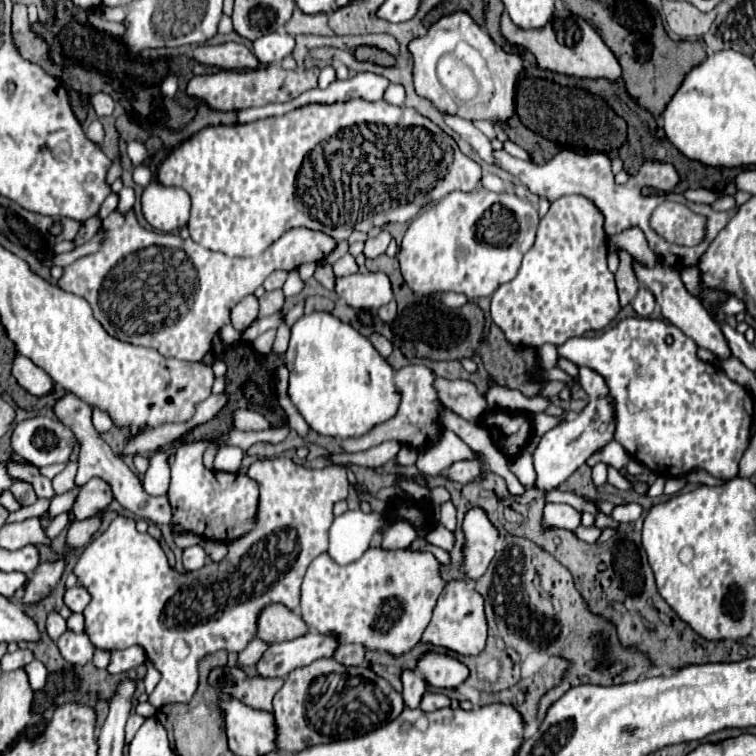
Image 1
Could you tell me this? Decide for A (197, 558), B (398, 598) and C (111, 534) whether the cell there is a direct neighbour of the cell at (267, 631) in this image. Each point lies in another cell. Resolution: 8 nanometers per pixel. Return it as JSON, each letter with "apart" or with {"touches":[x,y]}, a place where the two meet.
{"A":"apart","B":{"touches":[303,620]},"C":{"touches":[266,607]}}

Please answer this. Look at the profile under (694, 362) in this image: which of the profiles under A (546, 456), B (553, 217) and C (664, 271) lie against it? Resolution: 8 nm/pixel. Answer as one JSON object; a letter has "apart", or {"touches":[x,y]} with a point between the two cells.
{"A":{"touches":[607,394]},"B":{"touches":[583,335]},"C":{"touches":[680,330]}}

